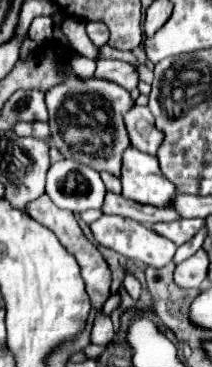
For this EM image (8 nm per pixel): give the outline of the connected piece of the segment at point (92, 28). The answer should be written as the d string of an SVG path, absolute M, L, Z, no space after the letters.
M88 21L86 23L86 33L88 33L88 37L92 39L92 43L96 47L102 47L102 45L108 43L108 35L110 35L108 27L104 23L100 23L100 21Z

